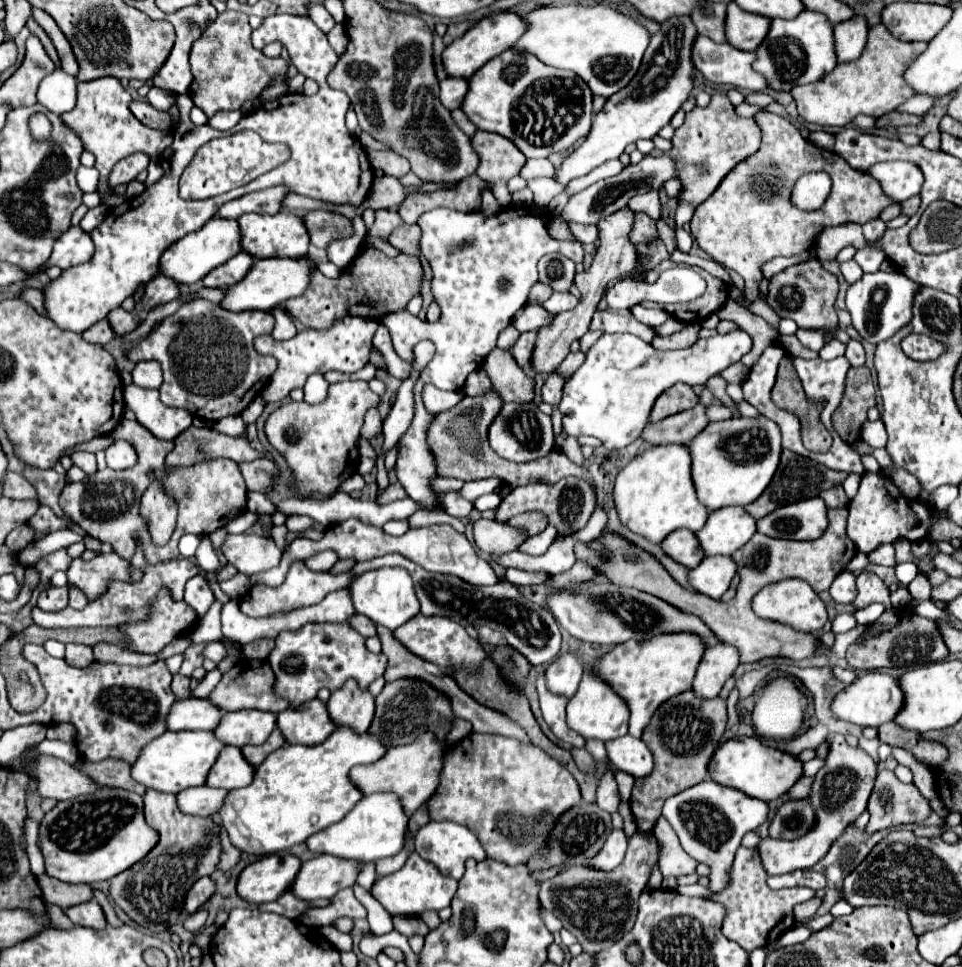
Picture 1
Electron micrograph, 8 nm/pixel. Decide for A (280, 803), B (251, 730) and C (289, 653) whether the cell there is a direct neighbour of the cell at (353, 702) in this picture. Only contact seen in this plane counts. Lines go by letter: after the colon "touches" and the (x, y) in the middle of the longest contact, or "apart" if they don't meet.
A: touches (352, 729)
B: apart
C: touches (356, 685)

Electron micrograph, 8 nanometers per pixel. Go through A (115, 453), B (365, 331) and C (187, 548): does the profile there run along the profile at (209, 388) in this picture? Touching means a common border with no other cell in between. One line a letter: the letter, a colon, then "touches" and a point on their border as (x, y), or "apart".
A: apart
B: touches (264, 355)
C: apart

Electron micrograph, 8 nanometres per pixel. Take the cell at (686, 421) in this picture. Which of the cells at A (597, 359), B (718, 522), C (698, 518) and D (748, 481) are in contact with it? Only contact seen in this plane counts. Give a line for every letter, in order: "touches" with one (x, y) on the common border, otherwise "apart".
A: touches (643, 429)
B: apart
C: touches (673, 443)
D: touches (698, 432)

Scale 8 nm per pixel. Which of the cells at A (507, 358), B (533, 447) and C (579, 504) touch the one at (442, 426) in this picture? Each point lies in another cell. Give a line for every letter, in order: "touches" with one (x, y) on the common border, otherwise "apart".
A: touches (499, 393)
B: touches (503, 456)
C: touches (566, 476)

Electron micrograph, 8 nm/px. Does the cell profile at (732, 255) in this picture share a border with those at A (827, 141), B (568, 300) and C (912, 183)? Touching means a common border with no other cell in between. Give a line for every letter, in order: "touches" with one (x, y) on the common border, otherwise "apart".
A: touches (818, 146)
B: apart
C: touches (879, 185)

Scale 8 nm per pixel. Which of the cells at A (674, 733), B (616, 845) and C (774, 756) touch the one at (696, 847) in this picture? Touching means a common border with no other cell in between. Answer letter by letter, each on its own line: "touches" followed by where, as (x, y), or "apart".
A: touches (680, 792)
B: apart
C: touches (737, 790)

